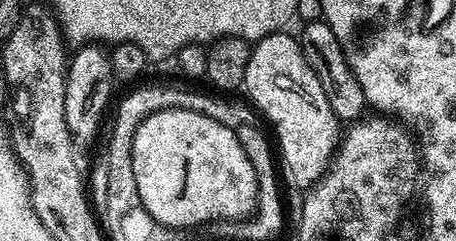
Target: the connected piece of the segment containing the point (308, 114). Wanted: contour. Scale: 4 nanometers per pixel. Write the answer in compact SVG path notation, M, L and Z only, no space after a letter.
M279 30L251 47L244 92L250 95L249 103L274 123L273 135L285 179L287 176L295 189L306 190L325 175L338 151L340 121L332 106L328 106L324 86L320 86L320 78L308 66L301 43L288 33Z

